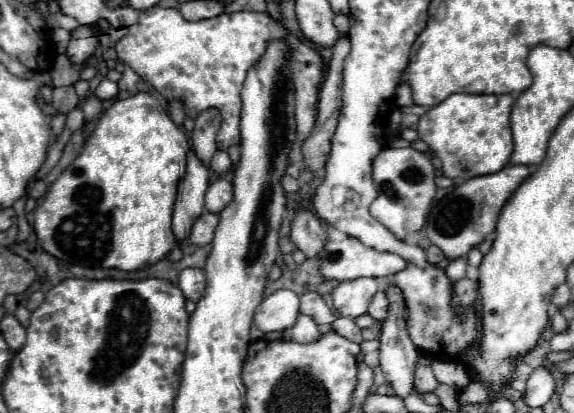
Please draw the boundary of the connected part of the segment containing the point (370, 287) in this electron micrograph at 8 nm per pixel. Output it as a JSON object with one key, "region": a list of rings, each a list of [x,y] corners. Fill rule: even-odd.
{"region":[[[353,279],[339,283],[333,291],[333,305],[343,317],[359,317],[367,313],[367,307],[377,293],[375,279]]]}

